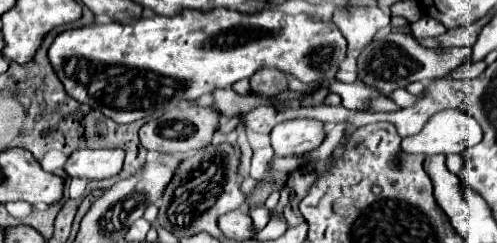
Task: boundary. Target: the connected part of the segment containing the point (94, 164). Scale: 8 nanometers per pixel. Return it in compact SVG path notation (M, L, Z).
M80 149L68 157L66 173L70 177L108 179L122 171L124 149Z

